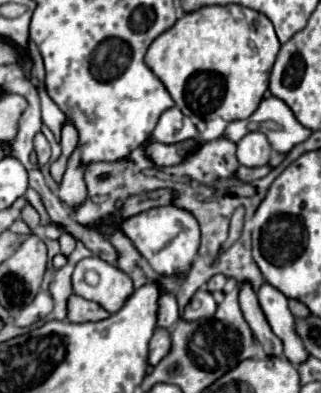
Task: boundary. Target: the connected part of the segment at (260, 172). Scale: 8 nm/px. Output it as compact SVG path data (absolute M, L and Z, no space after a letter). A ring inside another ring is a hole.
M242 165L242 167L238 167L236 175L238 175L242 181L250 183L250 181L256 181L256 179L266 177L270 171L272 171L270 165L262 165L262 167L244 167L244 165Z

